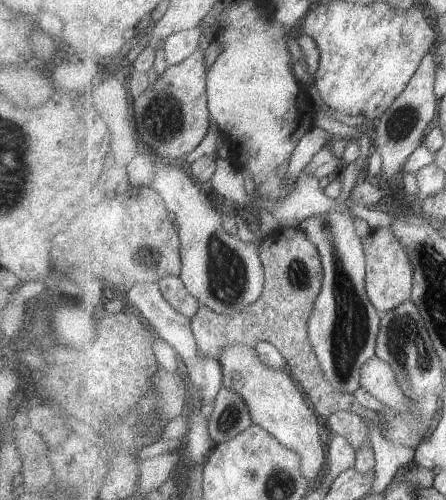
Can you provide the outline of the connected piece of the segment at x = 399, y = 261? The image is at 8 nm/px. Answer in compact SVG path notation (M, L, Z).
M389 227L375 230L363 229L363 248L367 256L366 290L373 306L381 314L395 310L411 298L414 285L414 268L405 244L393 234Z

